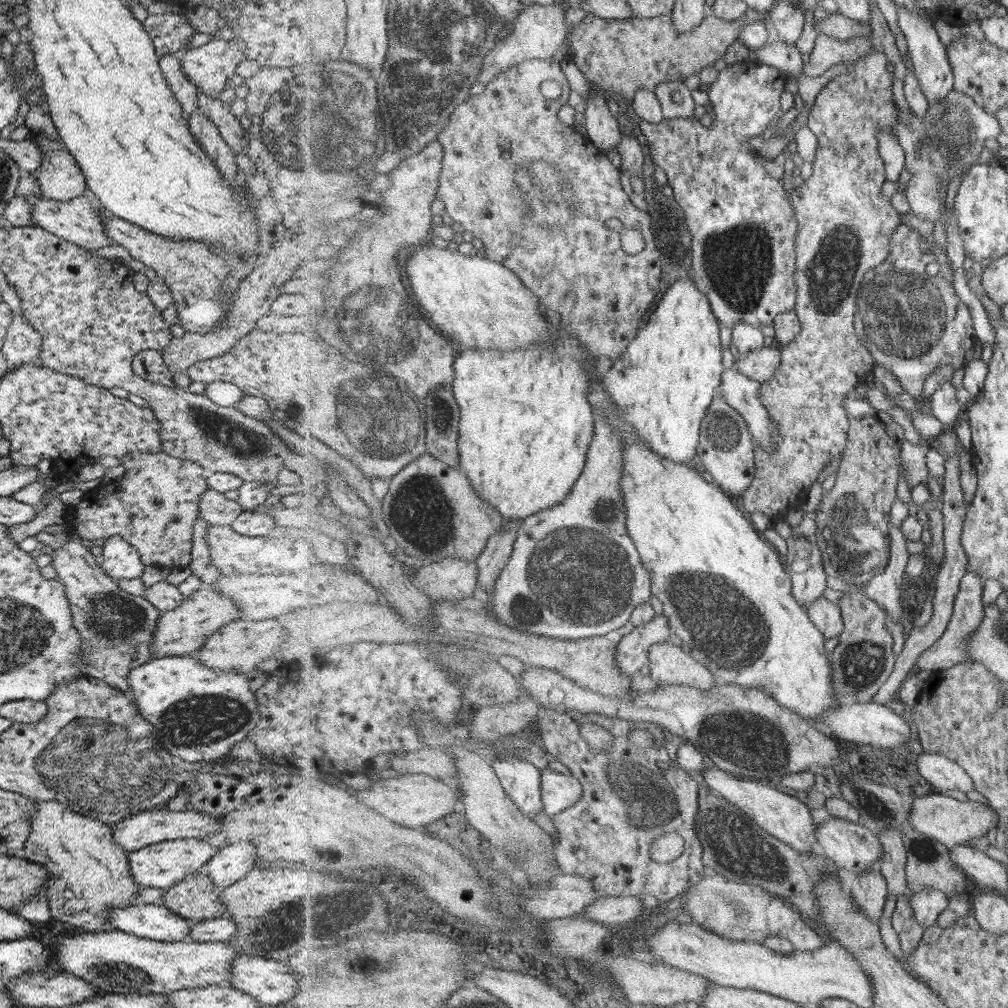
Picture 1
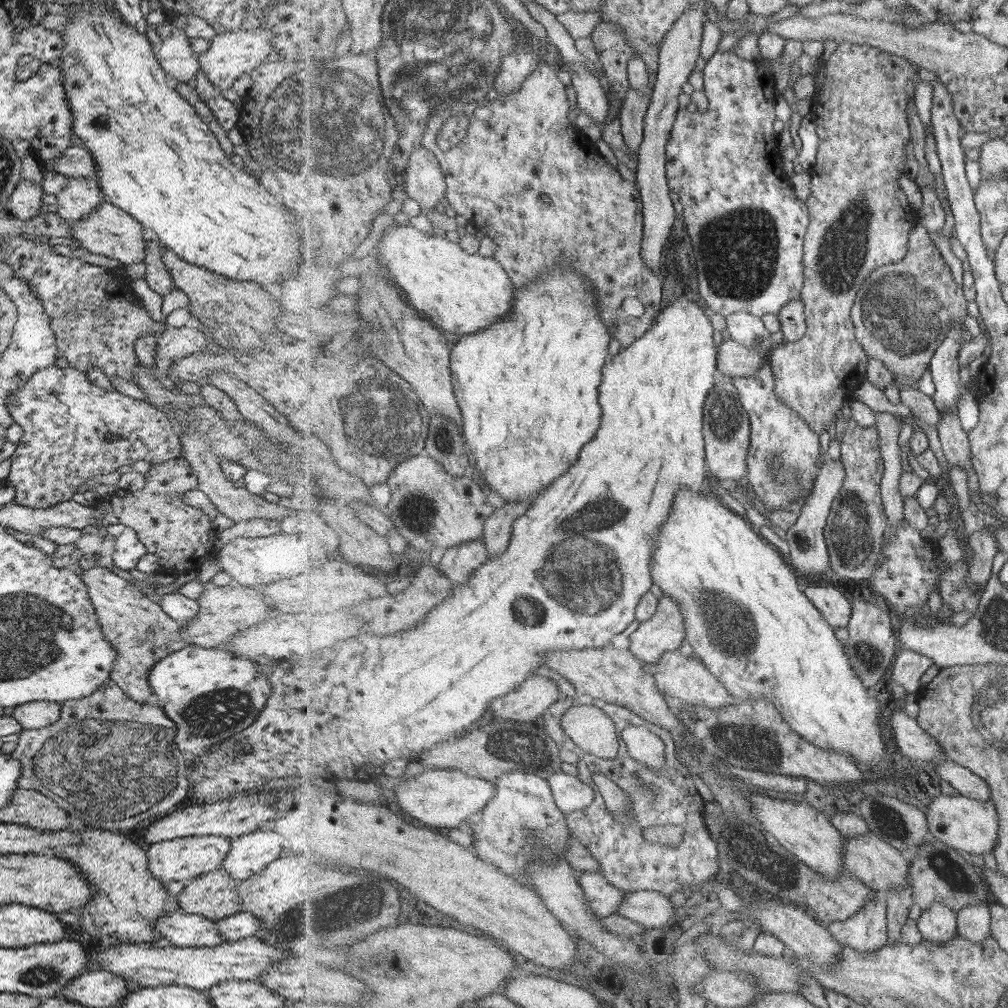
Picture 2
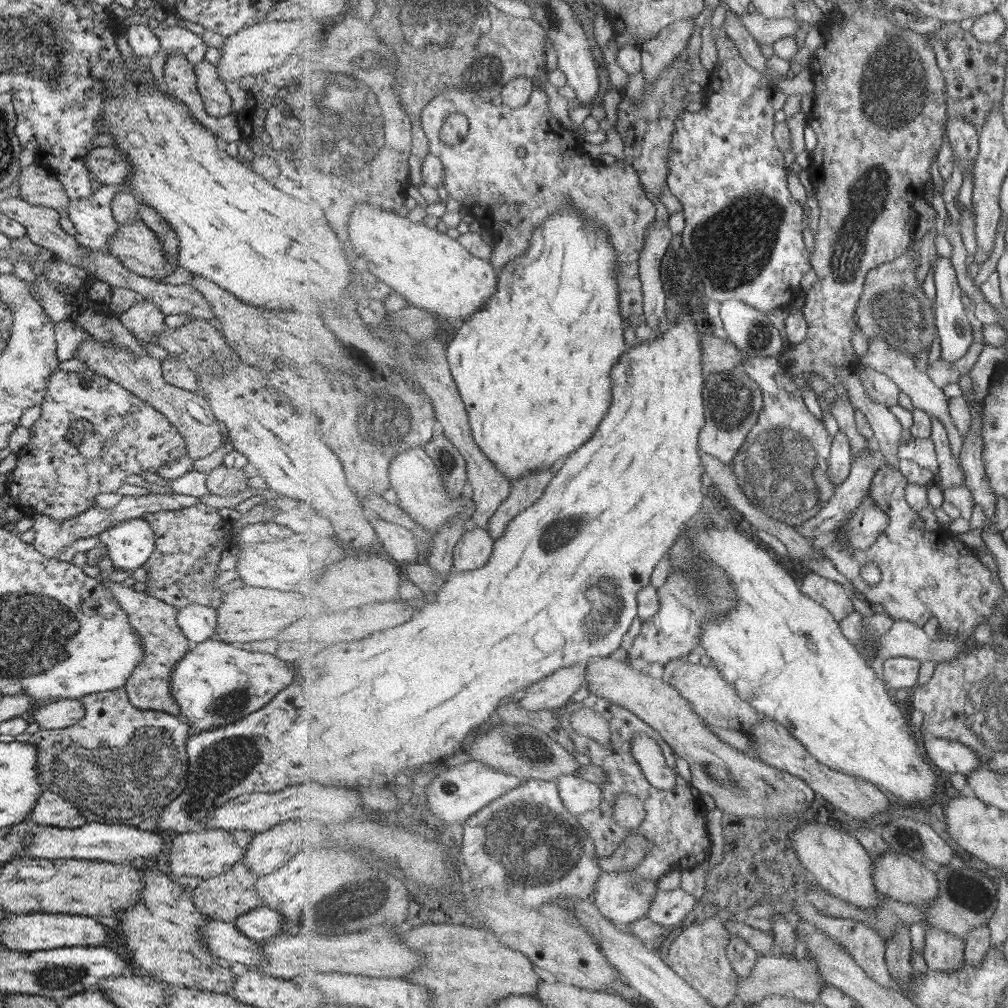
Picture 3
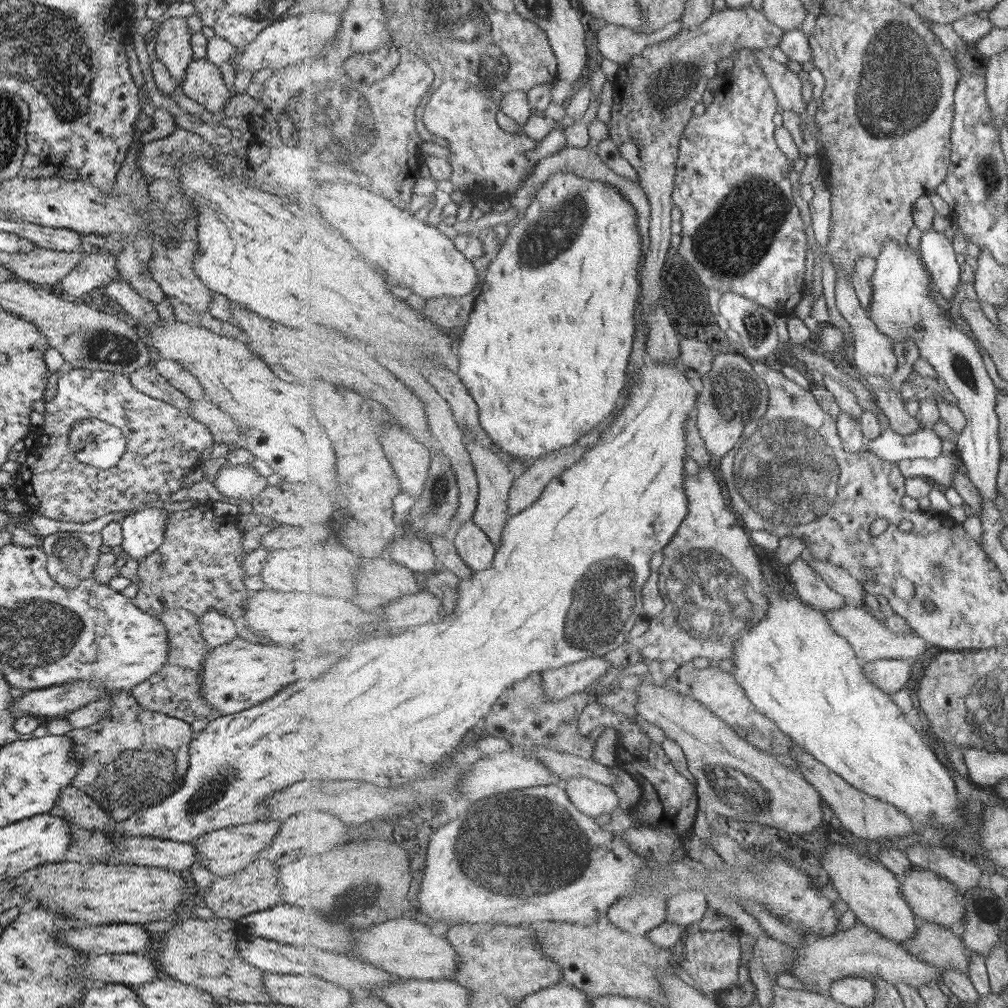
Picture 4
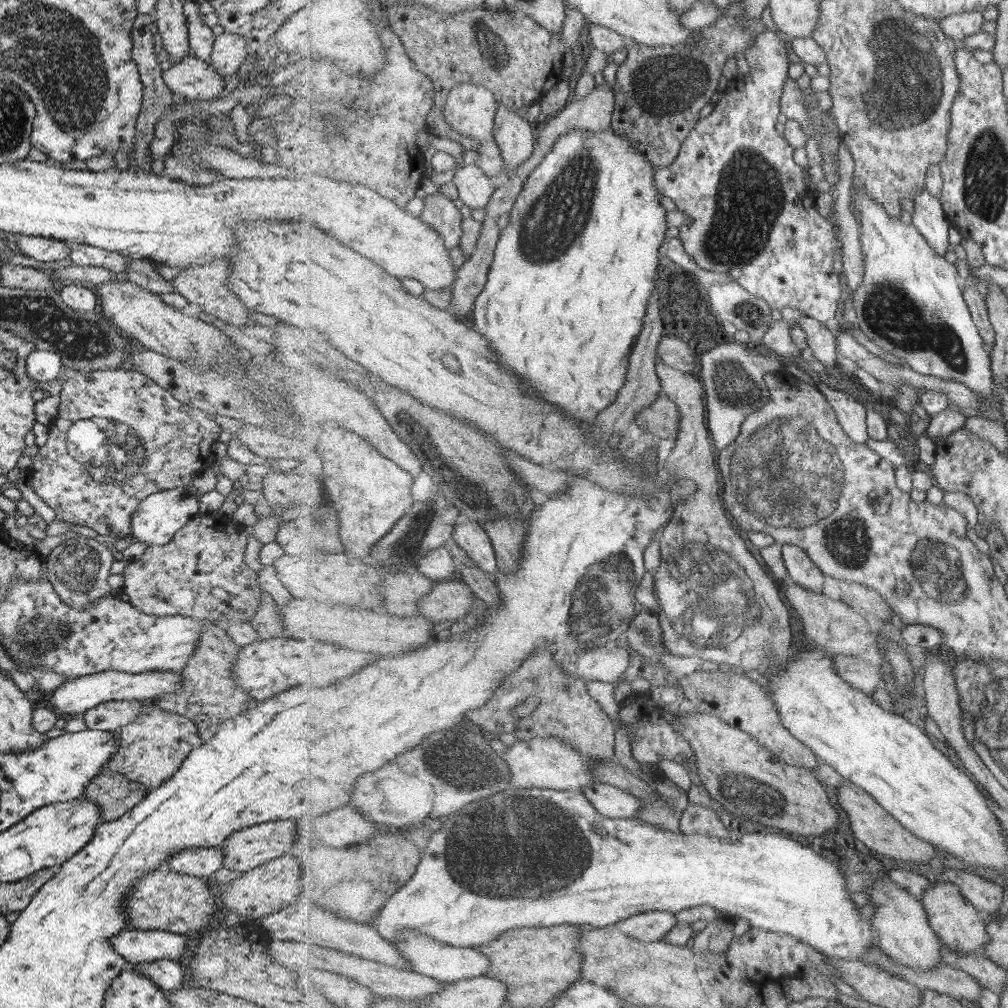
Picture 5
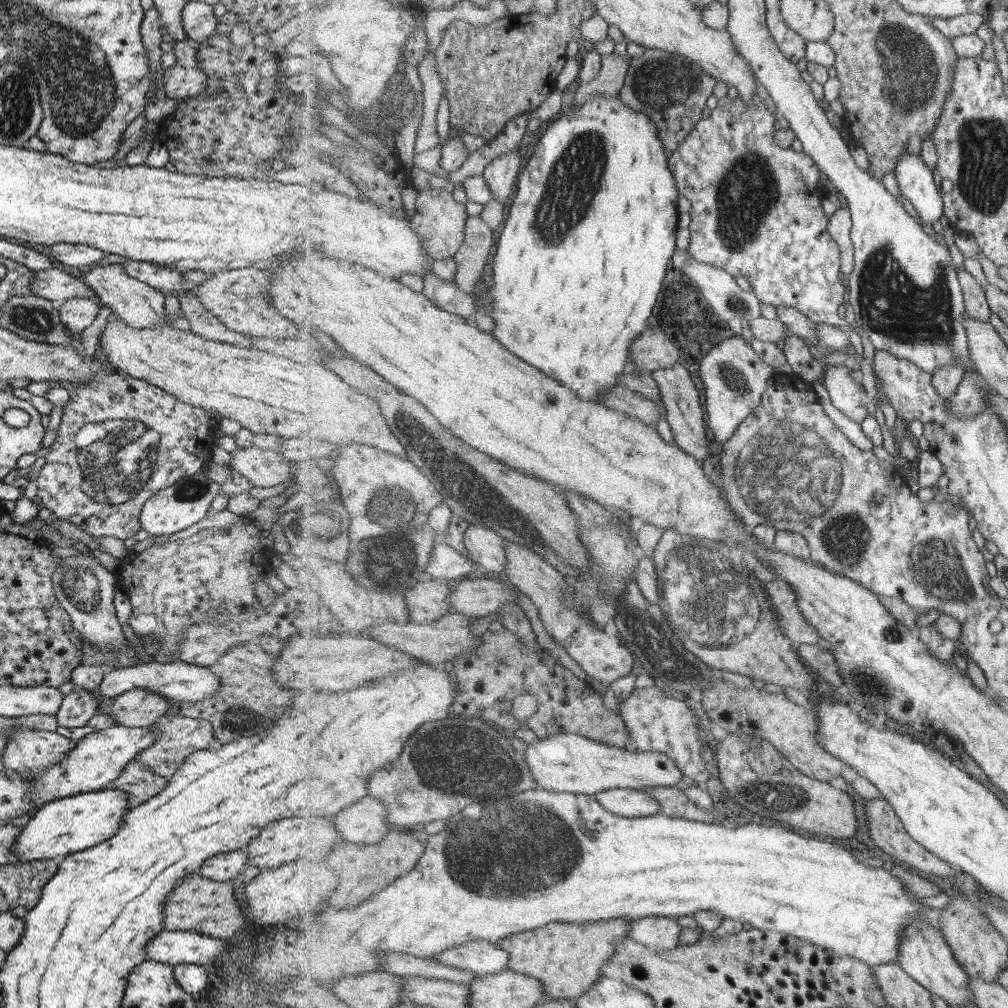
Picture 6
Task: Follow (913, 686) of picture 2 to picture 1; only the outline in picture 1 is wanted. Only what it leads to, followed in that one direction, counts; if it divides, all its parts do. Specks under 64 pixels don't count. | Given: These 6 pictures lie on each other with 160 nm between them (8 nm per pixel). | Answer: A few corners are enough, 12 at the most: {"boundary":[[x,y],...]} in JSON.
{"boundary":[[962,578],[944,635],[922,652],[912,675],[965,661],[970,636],[981,626],[985,582]]}

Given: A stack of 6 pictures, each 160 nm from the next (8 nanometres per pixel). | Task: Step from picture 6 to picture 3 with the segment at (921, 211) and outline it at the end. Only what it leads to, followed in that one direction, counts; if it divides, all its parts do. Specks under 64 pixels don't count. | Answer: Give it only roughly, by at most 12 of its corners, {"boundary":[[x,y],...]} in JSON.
{"boundary":[[951,258],[935,263],[940,357],[967,354],[973,332]]}

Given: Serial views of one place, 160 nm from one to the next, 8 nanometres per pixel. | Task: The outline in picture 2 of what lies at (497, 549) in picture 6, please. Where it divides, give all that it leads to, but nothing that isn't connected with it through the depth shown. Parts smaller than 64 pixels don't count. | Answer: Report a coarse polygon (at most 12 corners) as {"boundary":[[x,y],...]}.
{"boundary":[[484,538],[442,552],[437,568],[457,584],[490,558]]}

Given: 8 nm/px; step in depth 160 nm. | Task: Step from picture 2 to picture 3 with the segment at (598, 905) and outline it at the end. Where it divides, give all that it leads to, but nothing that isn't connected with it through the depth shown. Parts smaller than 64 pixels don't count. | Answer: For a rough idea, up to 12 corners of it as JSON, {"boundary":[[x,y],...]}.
{"boundary":[[603,873],[593,901],[615,924],[648,916],[657,882]]}

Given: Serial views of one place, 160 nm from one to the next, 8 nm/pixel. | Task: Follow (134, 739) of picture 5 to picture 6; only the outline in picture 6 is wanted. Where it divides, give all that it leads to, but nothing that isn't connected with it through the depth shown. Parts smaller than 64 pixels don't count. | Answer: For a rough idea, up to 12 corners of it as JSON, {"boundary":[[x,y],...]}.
{"boundary":[[176,712],[149,727],[133,757],[166,779],[187,755],[215,745],[209,722]]}

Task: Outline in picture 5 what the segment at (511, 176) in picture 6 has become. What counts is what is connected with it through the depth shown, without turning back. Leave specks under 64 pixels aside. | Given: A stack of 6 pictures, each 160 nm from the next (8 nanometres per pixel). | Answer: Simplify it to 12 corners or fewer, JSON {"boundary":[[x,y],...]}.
{"boundary":[[498,107],[494,137],[514,172],[536,139],[517,109]]}

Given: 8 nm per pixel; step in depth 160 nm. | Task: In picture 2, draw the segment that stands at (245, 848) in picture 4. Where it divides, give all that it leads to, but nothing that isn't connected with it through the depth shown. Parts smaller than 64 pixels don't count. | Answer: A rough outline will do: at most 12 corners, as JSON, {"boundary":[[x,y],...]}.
{"boundary":[[191,836],[143,847],[150,873],[184,883],[222,866],[223,836]]}

